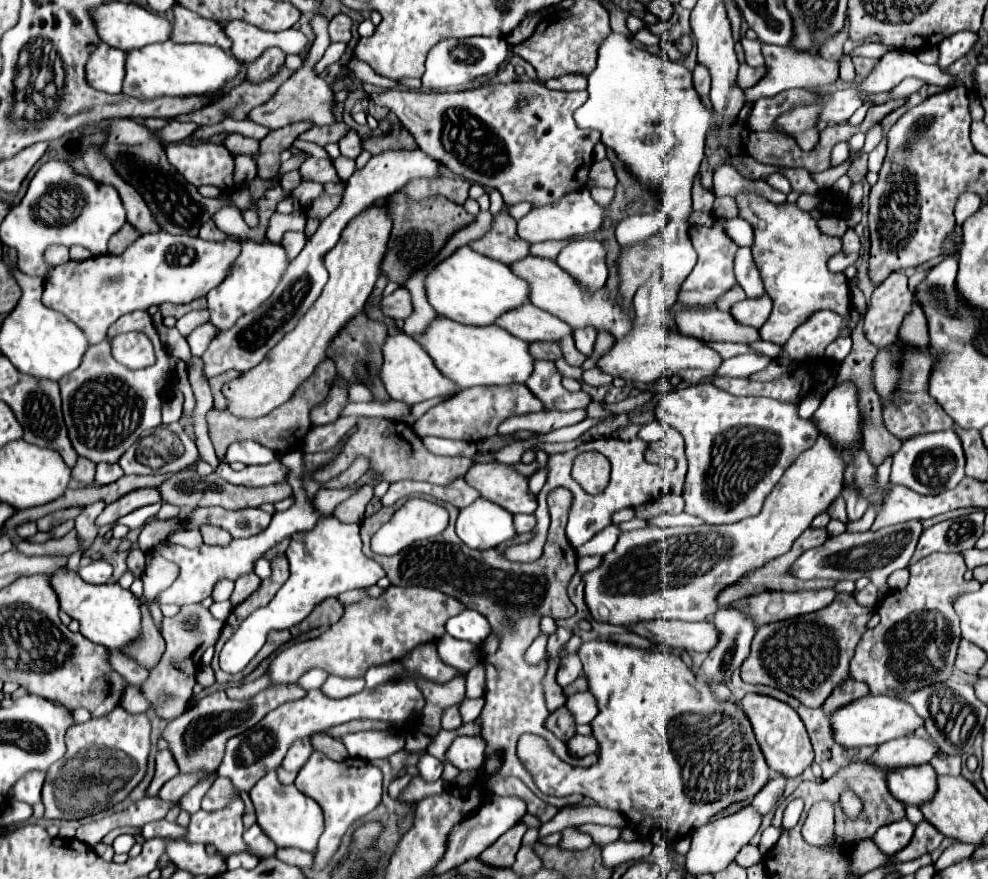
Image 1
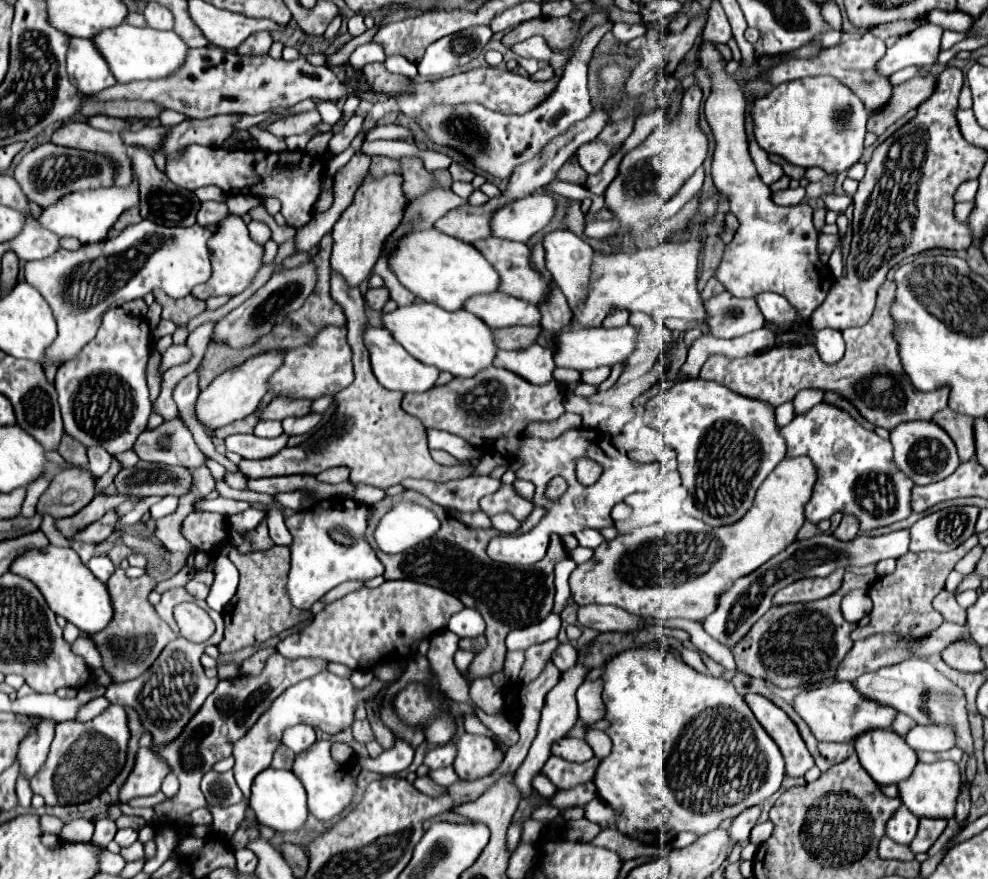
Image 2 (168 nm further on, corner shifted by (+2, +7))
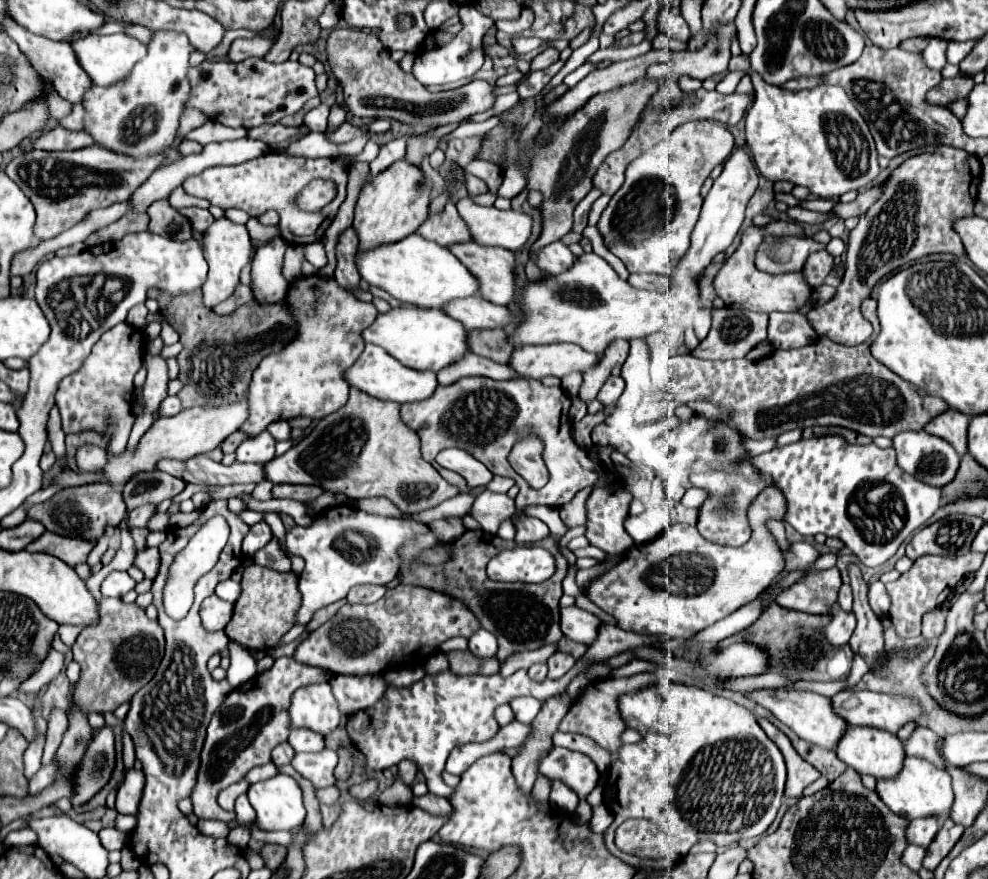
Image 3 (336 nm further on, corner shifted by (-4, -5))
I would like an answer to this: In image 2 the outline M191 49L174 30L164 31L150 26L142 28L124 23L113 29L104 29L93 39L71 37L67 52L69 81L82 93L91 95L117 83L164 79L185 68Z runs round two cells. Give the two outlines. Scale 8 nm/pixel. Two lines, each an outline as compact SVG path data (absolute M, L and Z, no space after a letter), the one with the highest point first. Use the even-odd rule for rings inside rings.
M124 23L113 29L104 29L93 37L97 49L104 55L117 83L133 83L171 77L185 68L191 46L185 44L174 30L159 30L153 27L136 27Z
M71 37L67 52L69 81L82 93L93 94L117 84L93 39Z

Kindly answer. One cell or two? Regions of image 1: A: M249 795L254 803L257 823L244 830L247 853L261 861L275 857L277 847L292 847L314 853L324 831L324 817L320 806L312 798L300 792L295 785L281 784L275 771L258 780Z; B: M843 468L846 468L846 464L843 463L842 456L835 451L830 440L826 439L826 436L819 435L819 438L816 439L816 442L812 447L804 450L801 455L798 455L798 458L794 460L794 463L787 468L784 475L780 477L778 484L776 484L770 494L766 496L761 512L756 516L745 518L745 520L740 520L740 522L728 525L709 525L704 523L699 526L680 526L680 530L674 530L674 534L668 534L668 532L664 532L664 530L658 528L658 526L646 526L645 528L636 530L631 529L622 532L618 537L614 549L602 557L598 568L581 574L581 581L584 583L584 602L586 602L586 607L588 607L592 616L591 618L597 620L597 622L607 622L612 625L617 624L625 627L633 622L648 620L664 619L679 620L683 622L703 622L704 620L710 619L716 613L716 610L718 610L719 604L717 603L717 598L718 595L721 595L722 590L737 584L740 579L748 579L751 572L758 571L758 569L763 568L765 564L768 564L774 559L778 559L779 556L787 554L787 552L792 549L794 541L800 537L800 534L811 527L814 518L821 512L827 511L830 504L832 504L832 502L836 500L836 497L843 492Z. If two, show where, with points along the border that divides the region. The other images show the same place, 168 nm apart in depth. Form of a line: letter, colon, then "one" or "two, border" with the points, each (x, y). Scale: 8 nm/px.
A: two, border (257, 822), (263, 833), (276, 847)
B: one

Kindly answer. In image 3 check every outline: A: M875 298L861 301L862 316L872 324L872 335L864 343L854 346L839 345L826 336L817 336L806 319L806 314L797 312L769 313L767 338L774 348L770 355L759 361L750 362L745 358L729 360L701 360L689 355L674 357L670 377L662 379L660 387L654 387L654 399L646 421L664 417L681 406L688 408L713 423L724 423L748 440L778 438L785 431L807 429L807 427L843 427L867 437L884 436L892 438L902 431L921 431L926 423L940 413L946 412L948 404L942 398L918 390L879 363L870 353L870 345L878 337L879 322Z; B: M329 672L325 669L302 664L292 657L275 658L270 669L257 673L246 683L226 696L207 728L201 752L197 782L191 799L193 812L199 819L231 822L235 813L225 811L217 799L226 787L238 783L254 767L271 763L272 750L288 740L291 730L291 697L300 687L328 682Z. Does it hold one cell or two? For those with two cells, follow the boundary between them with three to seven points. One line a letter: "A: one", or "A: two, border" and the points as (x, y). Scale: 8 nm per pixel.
A: two, border (817, 337), (801, 347), (775, 348)
B: one

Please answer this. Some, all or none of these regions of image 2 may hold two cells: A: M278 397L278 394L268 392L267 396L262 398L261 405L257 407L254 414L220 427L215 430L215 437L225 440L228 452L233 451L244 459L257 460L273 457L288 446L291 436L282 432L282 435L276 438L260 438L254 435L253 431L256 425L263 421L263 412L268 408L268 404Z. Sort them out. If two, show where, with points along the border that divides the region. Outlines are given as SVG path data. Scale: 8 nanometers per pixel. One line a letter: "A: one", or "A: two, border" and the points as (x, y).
A: two, border (252, 434), (230, 434), (225, 440)

